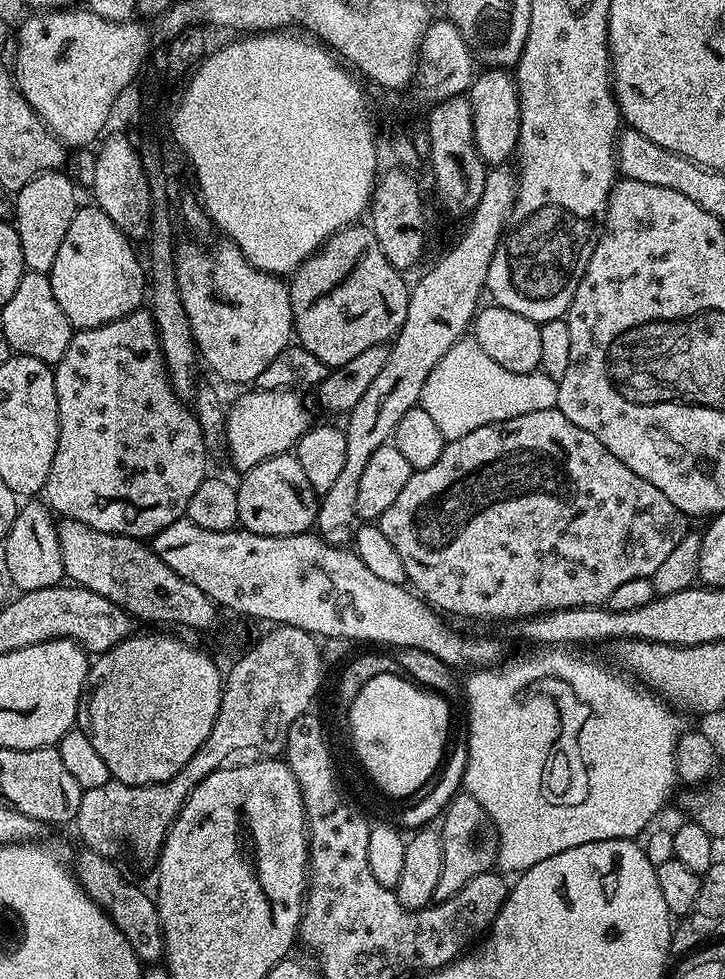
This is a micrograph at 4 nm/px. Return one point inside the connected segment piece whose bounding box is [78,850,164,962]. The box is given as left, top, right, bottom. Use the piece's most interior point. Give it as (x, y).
(135, 913)

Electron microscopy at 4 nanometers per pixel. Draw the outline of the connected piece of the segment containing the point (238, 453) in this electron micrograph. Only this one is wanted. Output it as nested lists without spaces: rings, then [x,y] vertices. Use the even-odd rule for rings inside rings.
[[[291,388],[248,391],[252,392],[238,397],[232,408],[230,404],[224,418],[222,440],[224,444],[228,443],[228,456],[240,474],[270,458],[291,453],[314,420],[299,391]]]

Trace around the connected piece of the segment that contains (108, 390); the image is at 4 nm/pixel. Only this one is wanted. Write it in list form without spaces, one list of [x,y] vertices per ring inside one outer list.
[[[137,310],[126,314],[121,320],[115,320],[97,328],[82,328],[73,331],[70,346],[66,346],[66,354],[62,354],[62,358],[54,365],[54,371],[60,433],[58,434],[58,446],[54,450],[54,462],[50,462],[50,474],[46,478],[42,493],[43,499],[53,513],[60,518],[82,522],[94,530],[113,532],[115,536],[135,536],[137,538],[157,536],[166,526],[181,519],[190,504],[190,498],[193,497],[204,478],[209,475],[208,452],[204,449],[206,441],[193,409],[176,395],[176,389],[172,387],[172,382],[168,378],[168,368],[164,365],[158,330],[151,311]]]

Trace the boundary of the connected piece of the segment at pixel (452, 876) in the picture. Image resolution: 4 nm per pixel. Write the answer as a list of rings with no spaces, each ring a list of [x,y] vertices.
[[[463,790],[457,792],[449,802],[439,821],[438,831],[442,838],[442,874],[438,877],[435,899],[441,901],[458,894],[462,886],[478,878],[478,874],[493,871],[500,839],[491,818],[486,814],[486,810],[482,810],[478,798]]]

